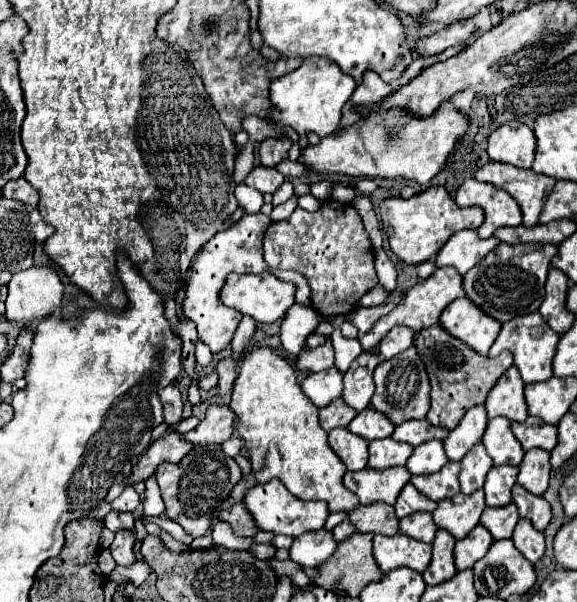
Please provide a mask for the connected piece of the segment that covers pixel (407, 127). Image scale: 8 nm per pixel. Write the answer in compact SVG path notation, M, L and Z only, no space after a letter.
M445 101L433 115L417 117L407 109L391 107L371 111L369 117L359 119L351 127L339 129L321 139L319 145L309 145L301 151L301 163L319 173L341 173L351 177L405 177L421 185L429 183L445 165L455 149L455 143L467 133L469 115Z

